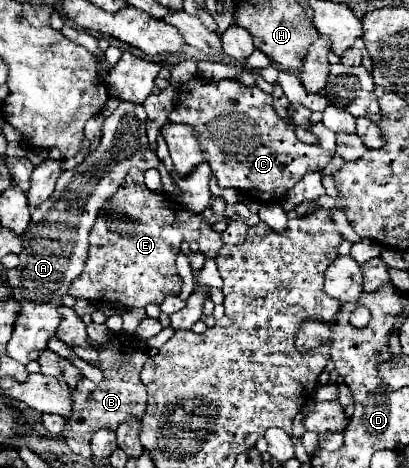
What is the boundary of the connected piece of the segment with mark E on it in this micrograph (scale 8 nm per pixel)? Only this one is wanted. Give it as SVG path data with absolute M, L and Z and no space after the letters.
M128 170L128 178L124 178L118 192L99 214L90 230L90 252L84 272L68 288L68 294L74 298L86 298L90 302L102 302L104 298L124 308L146 308L152 302L160 304L168 294L178 296L182 290L182 278L174 264L182 242L190 244L196 240L198 252L206 258L216 258L224 246L221 233L212 224L188 214L184 206L176 206L174 198L168 196L166 204L164 196L148 190L142 170Z

